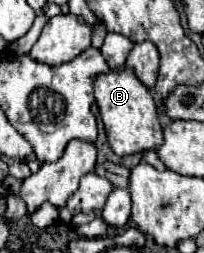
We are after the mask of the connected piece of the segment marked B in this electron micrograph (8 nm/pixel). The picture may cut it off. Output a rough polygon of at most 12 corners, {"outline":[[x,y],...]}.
{"outline":[[132,69],[100,73],[94,97],[116,155],[162,143],[150,91]]}

